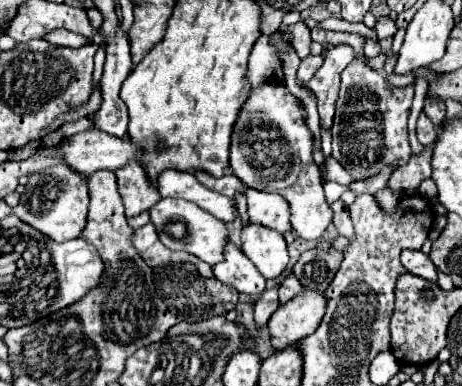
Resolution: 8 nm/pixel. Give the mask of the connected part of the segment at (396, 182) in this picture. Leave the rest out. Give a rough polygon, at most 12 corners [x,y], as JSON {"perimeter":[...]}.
{"perimeter":[[432,150],[392,172],[388,188],[406,190],[430,178]]}

